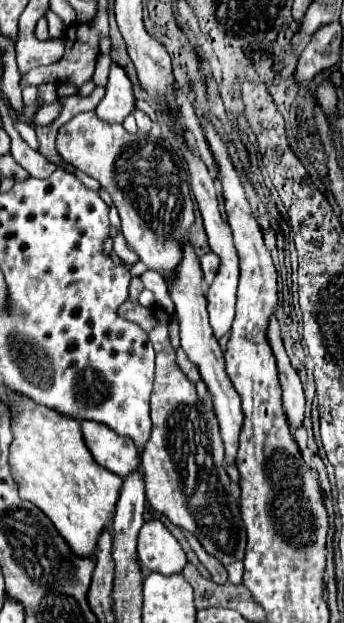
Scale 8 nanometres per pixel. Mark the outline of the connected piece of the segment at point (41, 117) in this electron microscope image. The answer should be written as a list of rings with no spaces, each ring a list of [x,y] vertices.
[[[56,101],[56,103],[52,103],[52,105],[44,105],[42,109],[38,109],[38,113],[34,115],[34,125],[40,125],[40,123],[52,123],[56,117],[58,117],[58,113],[60,113],[60,103]]]

